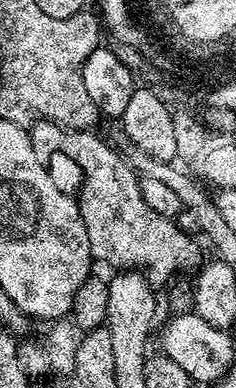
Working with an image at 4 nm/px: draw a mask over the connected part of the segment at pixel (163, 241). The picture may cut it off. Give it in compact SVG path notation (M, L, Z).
M35 125L30 128L31 142L40 153L63 153L77 161L83 170L83 185L77 192L79 212L89 233L91 258L96 264L108 263L111 269L134 269L147 276L152 285L170 284L178 271L194 272L200 266L199 243L186 235L175 219L153 213L141 197L140 176L95 133L70 131L68 127Z

